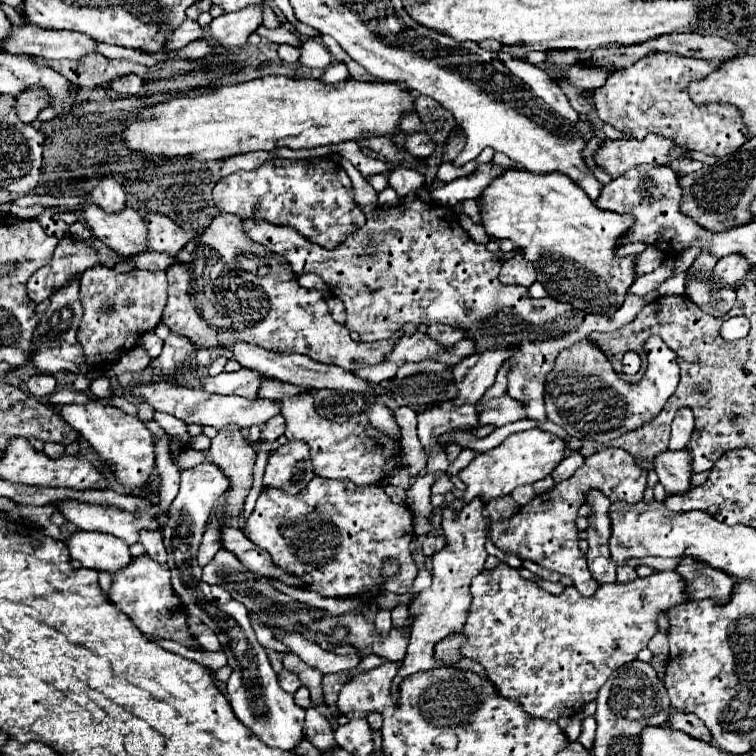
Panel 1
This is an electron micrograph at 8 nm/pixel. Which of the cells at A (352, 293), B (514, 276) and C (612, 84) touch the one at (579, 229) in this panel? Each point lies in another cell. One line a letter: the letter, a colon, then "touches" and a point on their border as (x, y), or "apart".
A: touches (585, 310)
B: touches (526, 259)
C: apart

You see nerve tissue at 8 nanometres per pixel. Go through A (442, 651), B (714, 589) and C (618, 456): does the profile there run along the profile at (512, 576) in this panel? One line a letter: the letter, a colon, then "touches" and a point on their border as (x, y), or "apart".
A: touches (461, 644)
B: touches (683, 583)
C: touches (582, 593)

